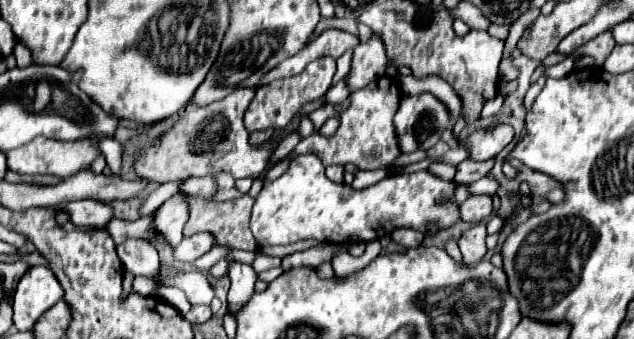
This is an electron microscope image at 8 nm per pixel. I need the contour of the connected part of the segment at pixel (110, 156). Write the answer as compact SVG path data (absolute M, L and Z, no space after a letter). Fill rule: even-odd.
M99 137L99 145L101 145L101 151L103 151L111 171L115 175L119 175L121 173L121 143L117 143L115 139L109 139L109 137Z

